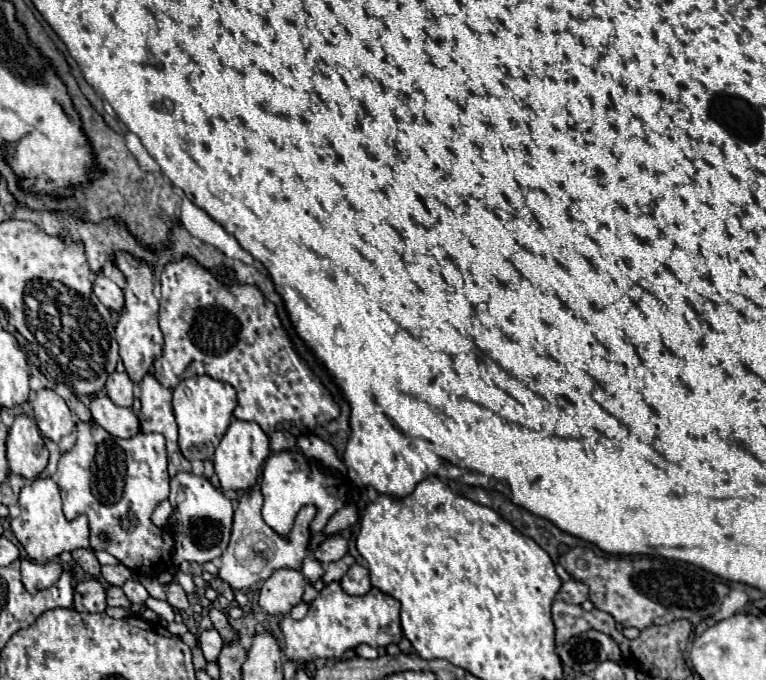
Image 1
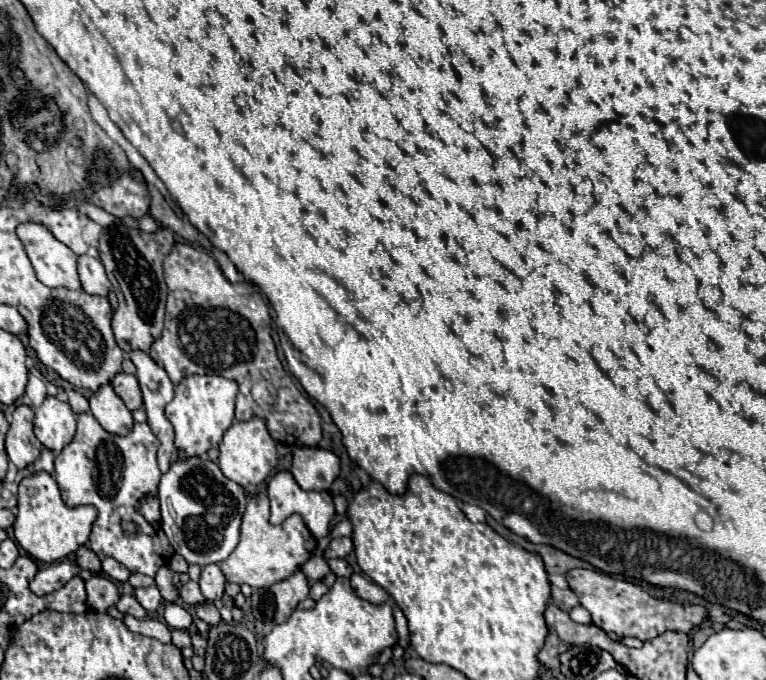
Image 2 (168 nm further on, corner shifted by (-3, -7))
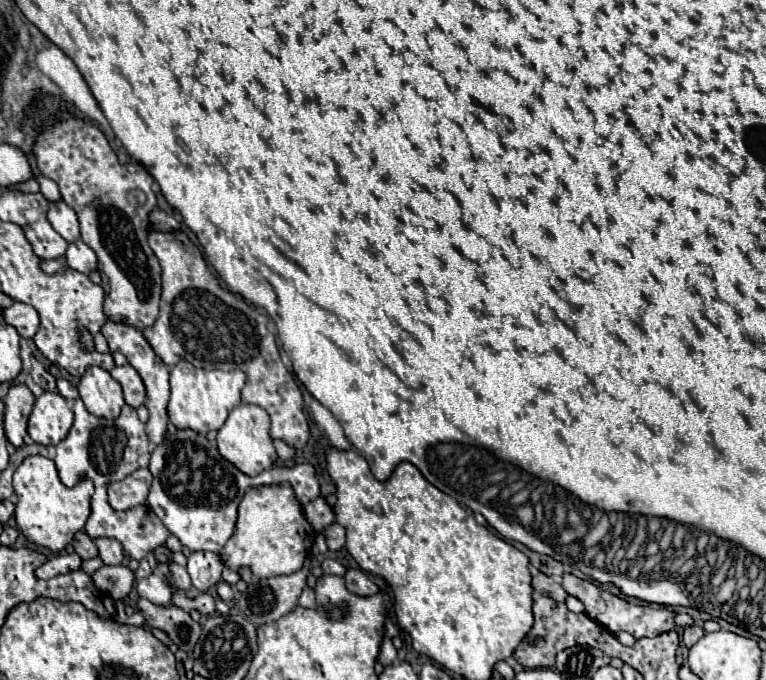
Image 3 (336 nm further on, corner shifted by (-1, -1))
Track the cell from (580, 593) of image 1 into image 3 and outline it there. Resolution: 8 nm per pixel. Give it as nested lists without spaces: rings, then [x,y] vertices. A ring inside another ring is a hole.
[[[533,572],[533,588],[535,588],[535,592],[539,590],[541,594],[553,598],[555,602],[565,602],[565,598],[567,598],[567,592],[563,590],[563,586],[557,580],[553,580],[551,576],[545,576],[543,572]]]

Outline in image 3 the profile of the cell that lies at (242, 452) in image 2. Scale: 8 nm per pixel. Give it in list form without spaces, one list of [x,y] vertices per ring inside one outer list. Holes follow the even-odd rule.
[[[239,404],[229,414],[229,418],[217,434],[217,446],[219,454],[247,476],[261,474],[263,470],[271,468],[277,460],[273,438],[269,436],[269,414],[265,414],[265,410],[253,404]]]

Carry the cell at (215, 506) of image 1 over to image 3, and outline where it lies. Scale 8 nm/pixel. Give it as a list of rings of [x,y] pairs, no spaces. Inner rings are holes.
[[[175,430],[167,432],[167,438],[155,446],[151,454],[149,470],[153,474],[153,484],[149,490],[147,504],[159,516],[159,520],[167,526],[167,530],[179,538],[179,542],[191,552],[209,550],[221,552],[227,540],[235,534],[237,508],[247,488],[261,484],[281,484],[289,482],[295,490],[299,502],[307,504],[319,496],[319,482],[315,474],[315,466],[295,464],[291,468],[269,468],[263,474],[251,478],[239,472],[233,464],[221,458],[217,446],[213,446],[205,436],[193,430]]]

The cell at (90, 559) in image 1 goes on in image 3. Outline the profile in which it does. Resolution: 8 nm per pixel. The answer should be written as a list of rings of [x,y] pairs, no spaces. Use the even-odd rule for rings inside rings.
[[[77,532],[75,534],[73,548],[81,556],[81,560],[89,560],[89,558],[95,558],[97,556],[97,546],[95,546],[93,538],[89,538],[85,532]]]

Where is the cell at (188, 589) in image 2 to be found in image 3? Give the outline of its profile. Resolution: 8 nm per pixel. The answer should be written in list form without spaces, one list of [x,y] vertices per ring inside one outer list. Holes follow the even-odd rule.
[[[171,564],[171,572],[173,572],[173,584],[179,588],[179,590],[189,590],[191,588],[191,578],[189,578],[189,572],[187,568],[179,566],[179,564]]]

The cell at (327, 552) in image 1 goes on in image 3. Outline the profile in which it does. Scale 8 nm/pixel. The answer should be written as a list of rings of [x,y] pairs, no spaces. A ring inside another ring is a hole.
[[[333,524],[325,530],[325,538],[327,538],[329,550],[341,550],[345,546],[345,528],[339,524]]]

